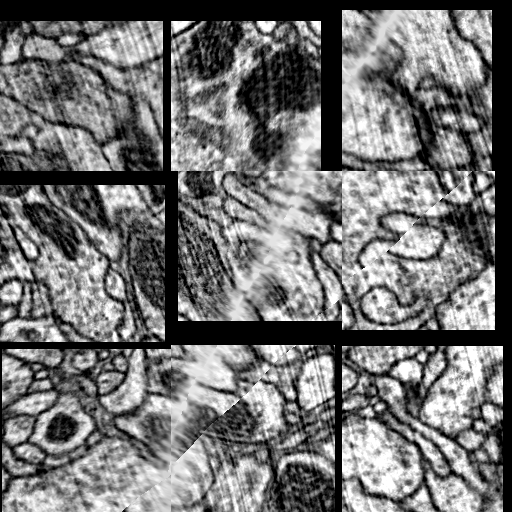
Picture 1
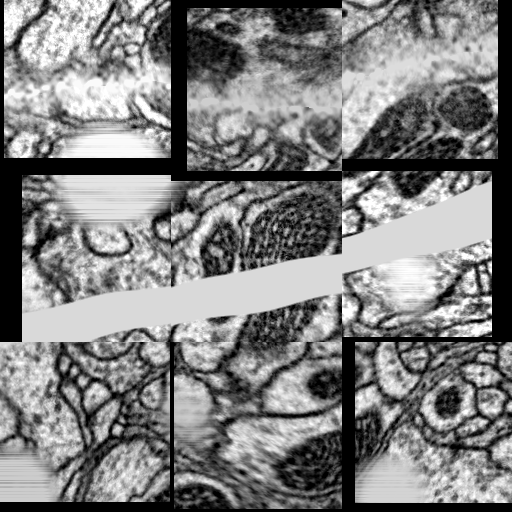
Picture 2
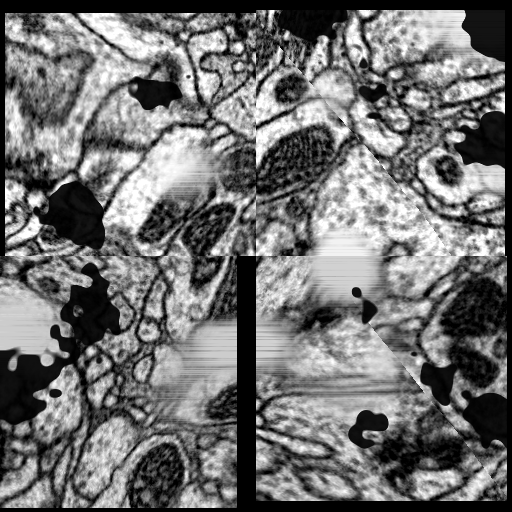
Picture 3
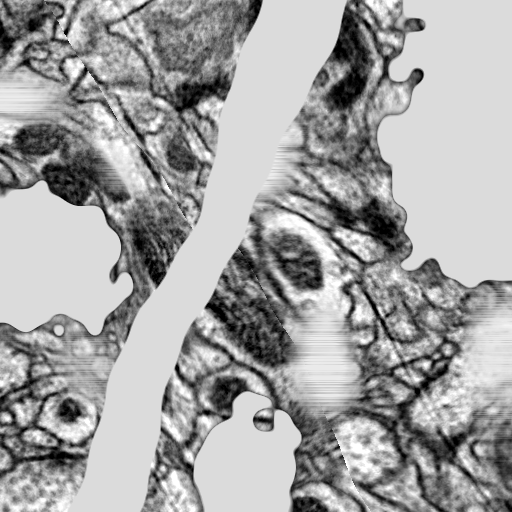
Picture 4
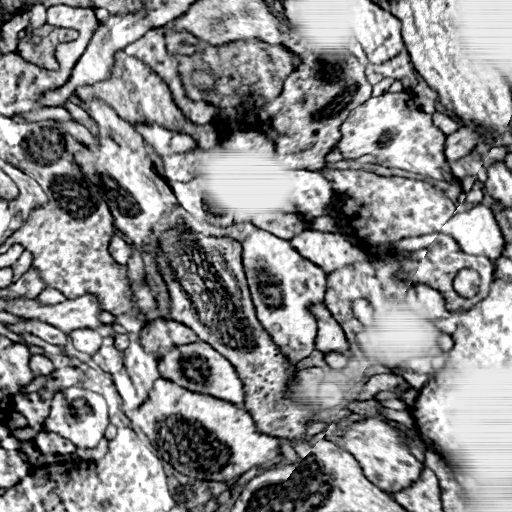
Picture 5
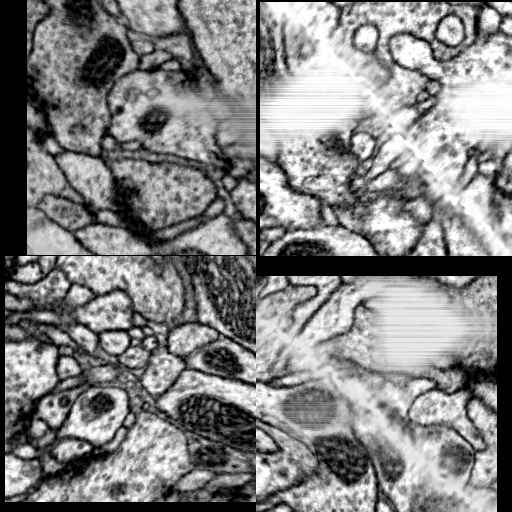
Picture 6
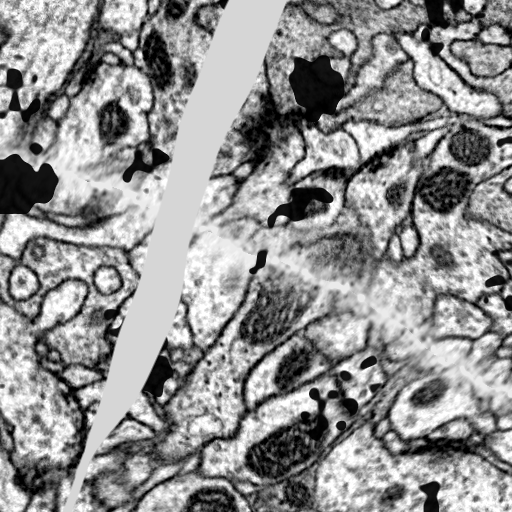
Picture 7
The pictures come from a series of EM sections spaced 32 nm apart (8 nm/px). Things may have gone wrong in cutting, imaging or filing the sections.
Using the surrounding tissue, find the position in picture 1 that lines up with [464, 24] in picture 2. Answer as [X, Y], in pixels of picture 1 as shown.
[28, 91]

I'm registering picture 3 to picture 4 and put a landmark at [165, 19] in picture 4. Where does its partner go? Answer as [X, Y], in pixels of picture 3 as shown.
[73, 50]

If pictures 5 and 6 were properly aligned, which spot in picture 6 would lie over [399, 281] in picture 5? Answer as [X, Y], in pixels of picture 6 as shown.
[404, 6]

